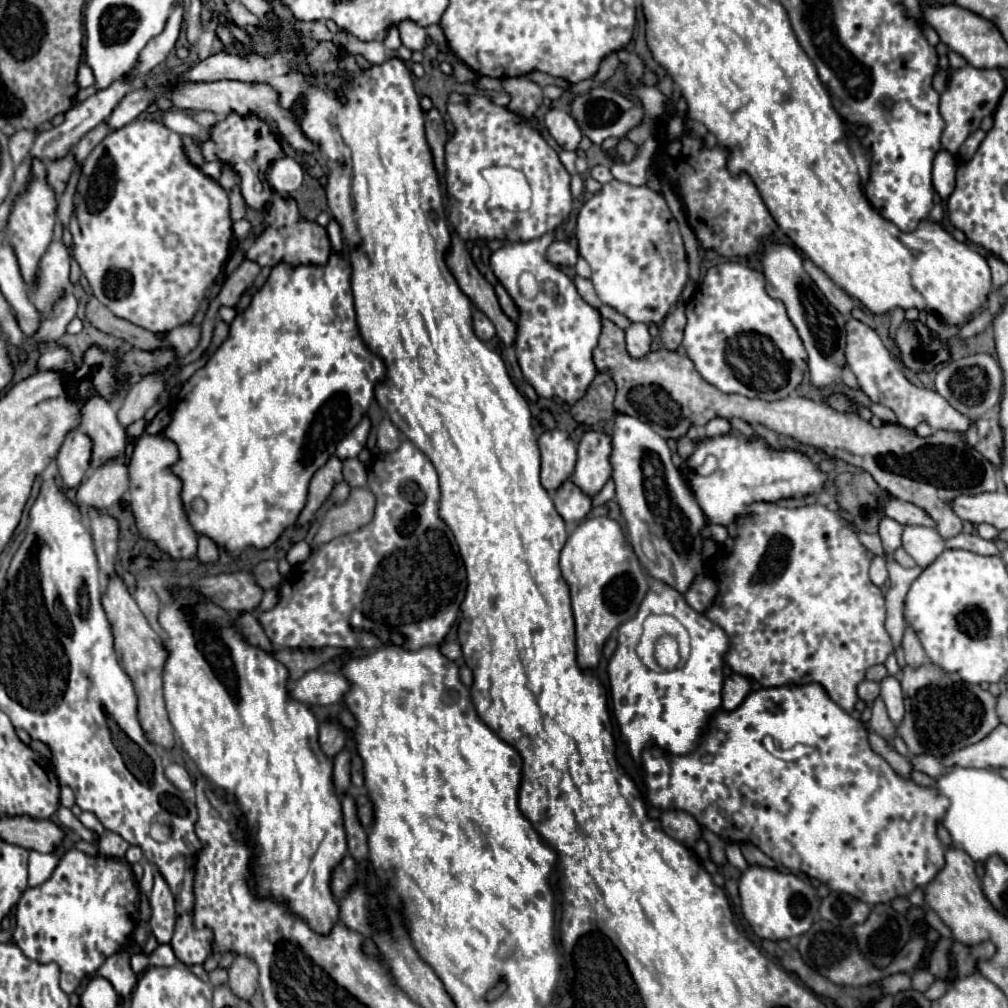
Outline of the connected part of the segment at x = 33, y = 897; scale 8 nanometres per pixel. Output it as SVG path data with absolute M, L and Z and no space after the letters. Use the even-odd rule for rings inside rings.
M69 849L65 851L53 875L45 883L37 887L29 887L21 895L15 913L17 925L13 931L13 941L33 961L39 963L55 961L61 969L61 989L69 995L75 991L75 987L81 985L81 981L87 975L93 975L105 963L107 957L117 953L127 943L139 919L135 907L137 897L139 897L139 889L135 887L131 867L125 861L103 857L103 855L89 857L77 849Z

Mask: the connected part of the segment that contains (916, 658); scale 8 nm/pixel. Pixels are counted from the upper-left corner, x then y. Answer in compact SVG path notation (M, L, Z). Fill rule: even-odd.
M905 625L905 635L903 635L903 649L905 649L905 661L913 667L921 665L925 661L925 651L921 647L921 641L917 633L911 629L911 625Z

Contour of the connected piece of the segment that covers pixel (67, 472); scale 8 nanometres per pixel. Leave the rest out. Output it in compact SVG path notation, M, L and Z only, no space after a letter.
M73 429L67 433L59 453L57 453L57 467L59 477L63 481L63 487L77 487L85 473L91 467L91 451L93 451L93 439L85 435L79 429Z

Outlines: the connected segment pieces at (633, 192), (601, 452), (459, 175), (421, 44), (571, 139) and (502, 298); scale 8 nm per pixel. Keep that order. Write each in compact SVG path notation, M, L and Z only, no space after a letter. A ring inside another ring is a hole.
M609 181L597 191L577 215L577 245L579 255L589 263L593 271L593 285L599 299L615 307L629 321L641 321L645 325L659 325L671 307L681 303L681 291L689 281L689 263L679 233L679 225L669 211L667 201L659 191L649 189L647 185L635 187L621 181Z
M587 431L579 441L573 483L591 497L597 495L611 477L611 451L611 437L603 431Z
M457 95L449 97L447 111L455 125L455 135L445 145L447 161L447 209L455 231L463 241L531 241L555 227L559 227L573 207L573 197L569 191L571 175L561 165L553 147L529 125L521 123L523 117L511 113L507 107L493 105L481 95Z
M403 21L399 25L399 33L401 33L401 41L407 49L411 51L423 51L427 45L427 31L411 21Z
M551 109L545 113L545 127L551 133L551 137L557 141L559 147L563 149L571 149L575 151L579 141L581 141L581 129L577 127L575 119L565 113L565 111L557 111Z
M497 283L495 285L495 293L497 293L497 299L499 299L499 303L501 303L501 311L509 317L509 319L517 319L517 315L519 315L519 311L517 311L517 307L515 307L515 303L511 301L511 297L507 295L507 291L503 289L503 285L501 283Z

